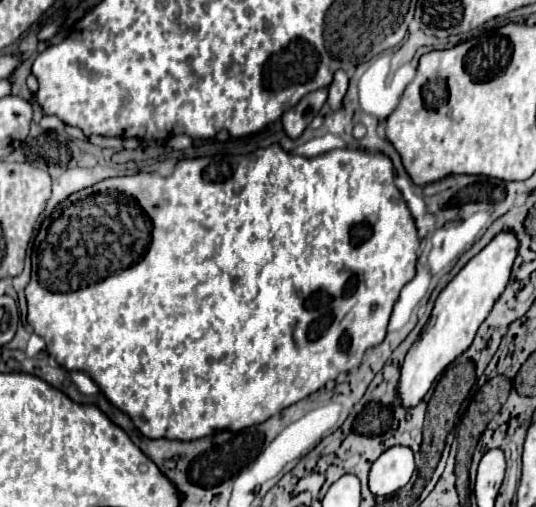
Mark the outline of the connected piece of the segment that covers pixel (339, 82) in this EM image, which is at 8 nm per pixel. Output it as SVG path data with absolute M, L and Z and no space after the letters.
M341 69L335 73L335 79L333 83L329 85L329 99L327 103L333 107L333 109L341 109L343 107L343 97L347 93L347 87L349 87L349 77L347 73Z

